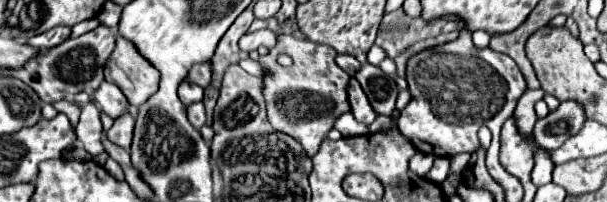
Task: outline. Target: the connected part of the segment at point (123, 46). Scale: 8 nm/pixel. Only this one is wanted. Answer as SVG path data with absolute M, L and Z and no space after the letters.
M117 36L117 46L105 64L105 80L119 86L131 106L141 106L157 90L159 72L129 40Z

